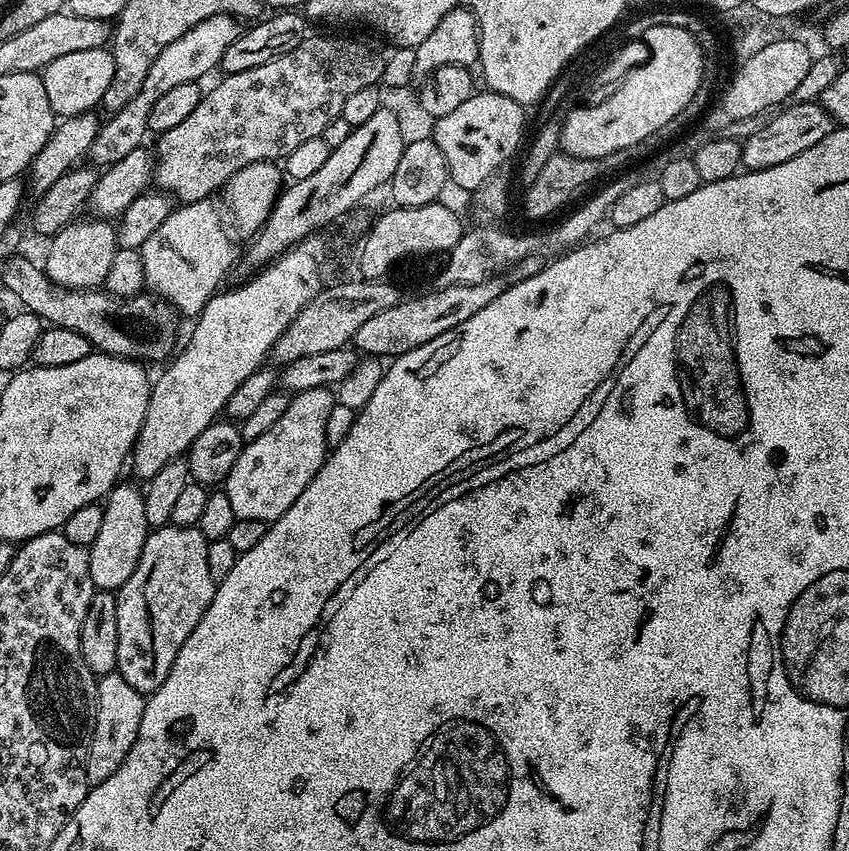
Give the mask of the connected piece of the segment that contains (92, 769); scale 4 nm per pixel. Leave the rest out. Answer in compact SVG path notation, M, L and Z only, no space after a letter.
M118 674L99 677L96 686L96 725L86 758L89 785L106 782L106 778L110 778L110 774L122 766L126 754L130 754L130 746L134 746L134 738L138 738L145 699L145 693L134 690L134 686L130 686L130 682Z

